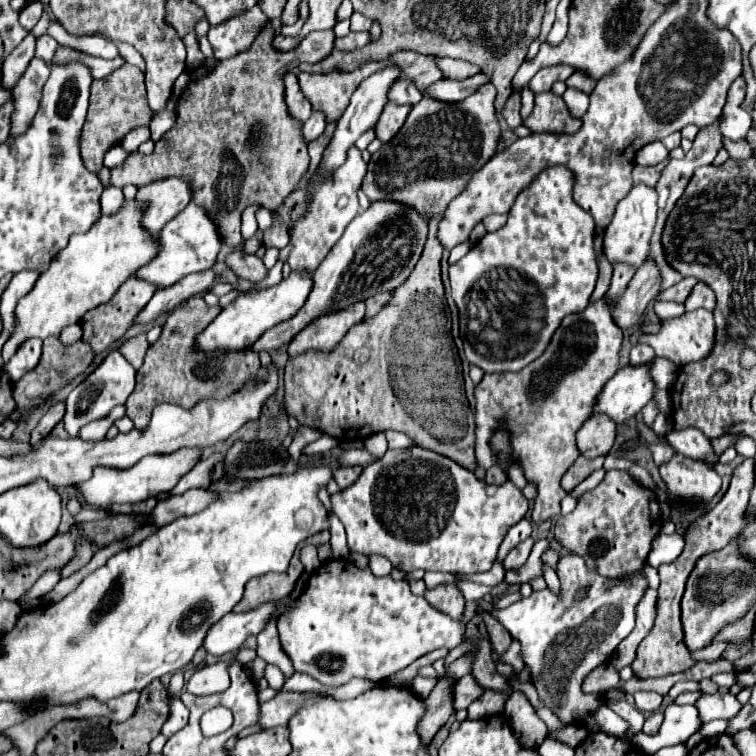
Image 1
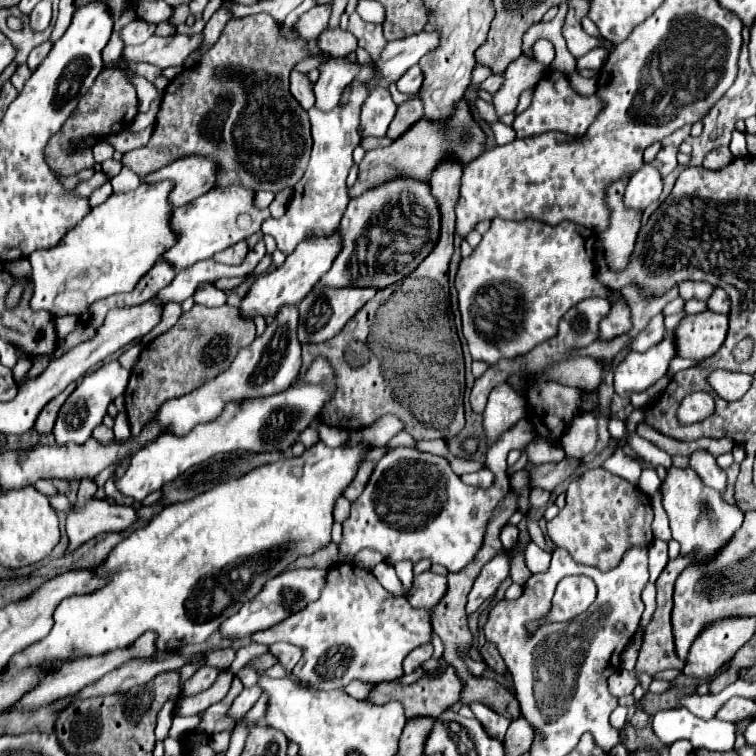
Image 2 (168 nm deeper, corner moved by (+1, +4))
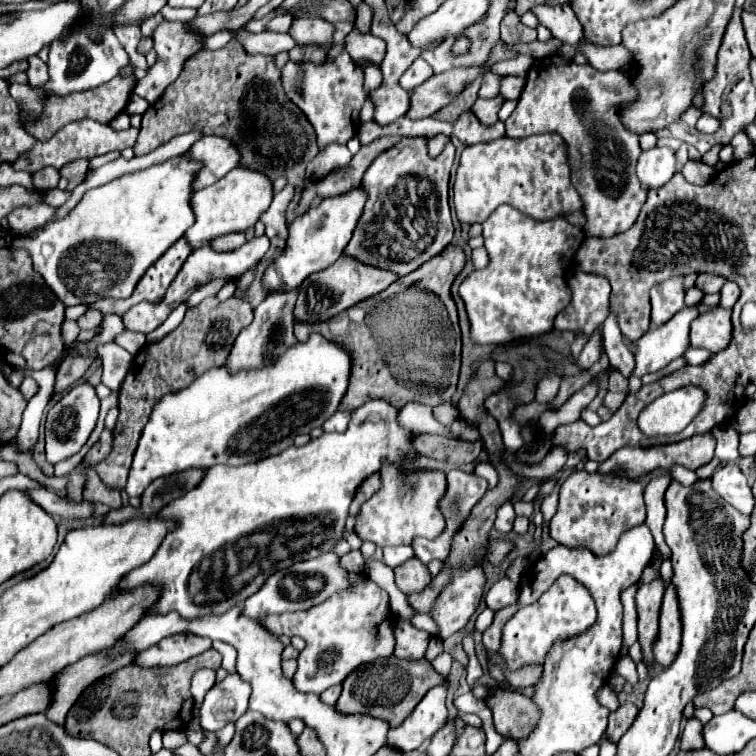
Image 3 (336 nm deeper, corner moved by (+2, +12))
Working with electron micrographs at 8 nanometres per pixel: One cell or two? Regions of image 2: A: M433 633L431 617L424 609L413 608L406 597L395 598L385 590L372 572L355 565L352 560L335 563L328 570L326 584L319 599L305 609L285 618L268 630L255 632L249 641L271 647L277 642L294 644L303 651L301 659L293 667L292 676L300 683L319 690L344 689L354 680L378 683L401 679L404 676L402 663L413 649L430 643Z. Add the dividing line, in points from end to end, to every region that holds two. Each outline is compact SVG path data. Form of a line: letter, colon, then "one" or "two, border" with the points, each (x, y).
A: one

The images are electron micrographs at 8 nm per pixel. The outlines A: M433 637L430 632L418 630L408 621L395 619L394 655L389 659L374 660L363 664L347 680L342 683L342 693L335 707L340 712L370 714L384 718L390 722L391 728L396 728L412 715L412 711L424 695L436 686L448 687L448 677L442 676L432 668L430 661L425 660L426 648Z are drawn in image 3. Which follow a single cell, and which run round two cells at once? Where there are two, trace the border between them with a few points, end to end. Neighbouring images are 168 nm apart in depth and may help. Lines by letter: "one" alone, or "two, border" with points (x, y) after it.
A: two, border (393, 656), (402, 659), (423, 659)

